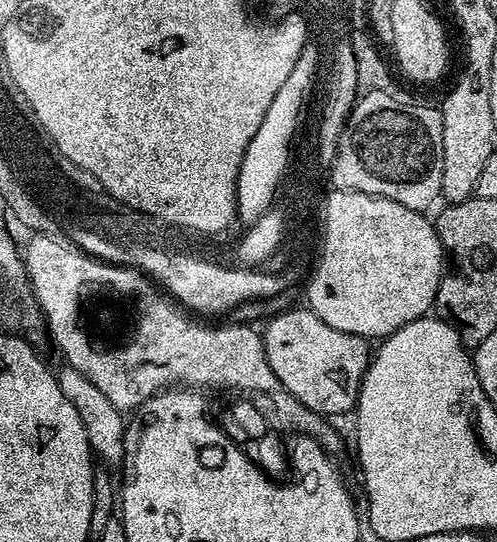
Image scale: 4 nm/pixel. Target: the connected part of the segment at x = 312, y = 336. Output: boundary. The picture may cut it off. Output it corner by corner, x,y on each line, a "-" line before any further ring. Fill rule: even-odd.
306,307
291,308
280,316
275,316
267,324
267,329
262,329
263,349
265,358
277,374
281,386
293,394
293,398
300,400
309,410
318,412
324,418
339,416
342,412
350,413
359,402
359,387
363,385
363,376
367,373
367,365
371,362
373,348
364,337
345,334
341,330
333,330
317,314

